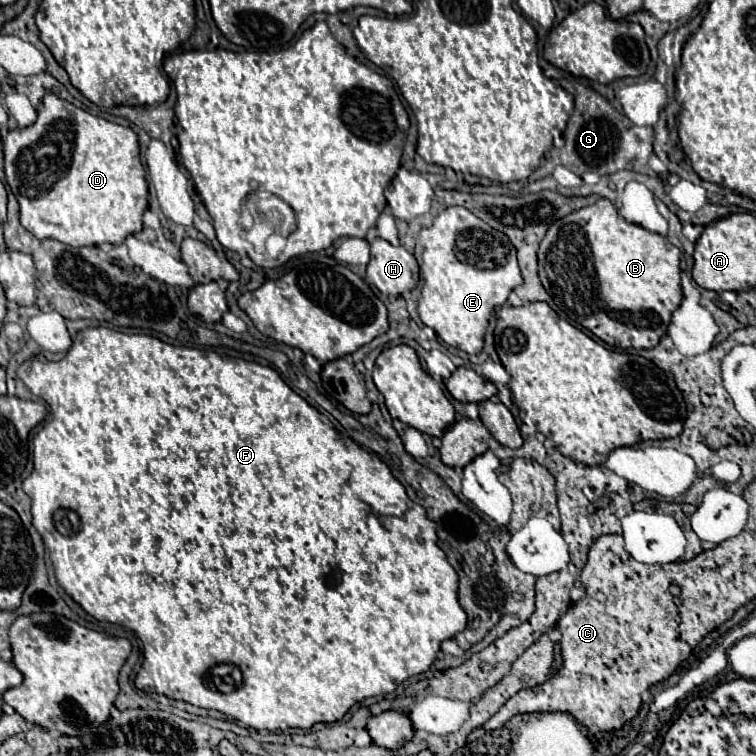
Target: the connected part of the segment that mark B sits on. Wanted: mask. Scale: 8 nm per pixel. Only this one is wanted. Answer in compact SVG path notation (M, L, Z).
M598 199L594 205L576 209L548 227L538 249L538 271L544 289L570 321L580 323L612 347L652 349L666 335L670 315L682 301L680 255L680 249L668 237L624 221L608 199Z

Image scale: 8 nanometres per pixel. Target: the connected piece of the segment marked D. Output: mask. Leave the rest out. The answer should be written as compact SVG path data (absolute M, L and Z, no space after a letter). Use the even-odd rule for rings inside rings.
M48 93L42 101L42 107L38 109L38 119L24 127L24 129L14 129L4 137L4 161L6 161L6 181L10 185L10 189L14 191L14 195L18 197L20 203L20 223L24 229L28 229L32 235L36 235L38 239L44 237L52 237L58 239L62 243L68 243L72 247L84 247L84 245L98 245L98 243L112 243L118 245L122 243L128 235L134 235L142 229L142 213L148 207L148 183L146 183L146 169L140 161L140 145L138 145L138 135L124 125L106 121L102 117L94 117L82 109L78 109L76 105Z

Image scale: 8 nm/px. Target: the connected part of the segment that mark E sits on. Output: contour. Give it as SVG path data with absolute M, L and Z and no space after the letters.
M464 207L444 209L434 219L432 227L420 231L418 243L422 243L420 273L424 277L422 297L418 301L418 315L420 315L422 323L426 327L434 329L436 335L446 345L458 347L470 355L480 353L482 345L484 345L484 333L486 333L486 327L488 327L488 321L490 321L494 309L500 307L502 303L506 303L510 291L522 283L514 245L510 243L510 239L504 233L488 227L488 223L484 223L482 219L472 215Z

